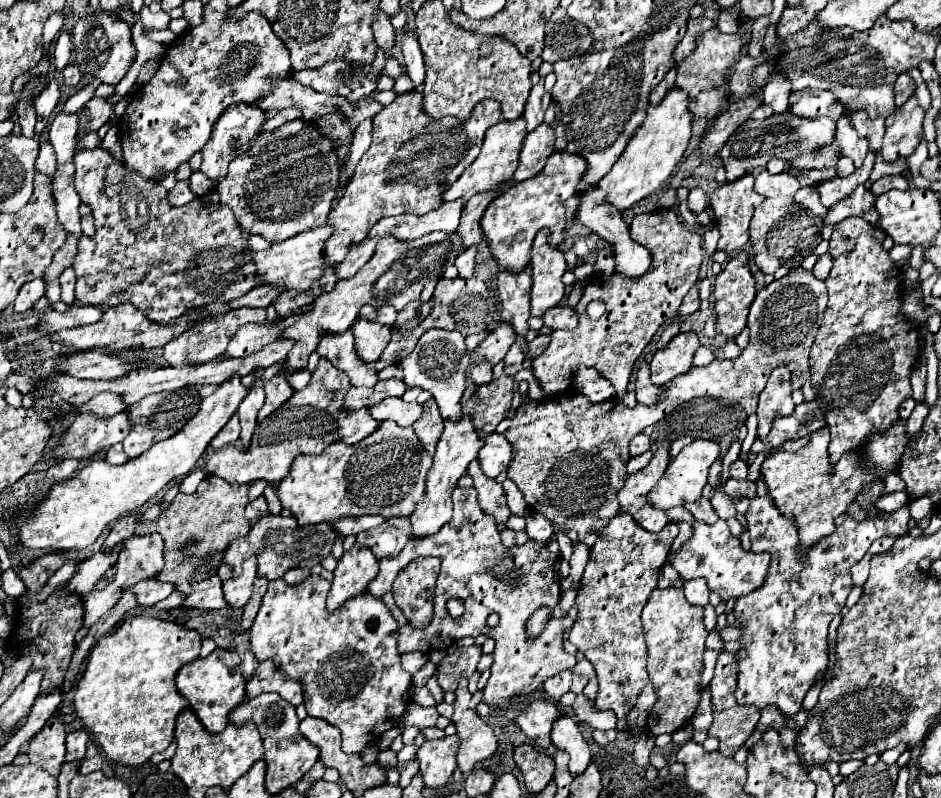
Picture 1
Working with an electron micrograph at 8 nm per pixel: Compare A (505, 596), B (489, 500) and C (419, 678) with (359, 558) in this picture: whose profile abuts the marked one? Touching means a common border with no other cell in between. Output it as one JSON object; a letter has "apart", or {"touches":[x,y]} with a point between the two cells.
{"A":{"touches":[375,575]},"B":"apart","C":"apart"}

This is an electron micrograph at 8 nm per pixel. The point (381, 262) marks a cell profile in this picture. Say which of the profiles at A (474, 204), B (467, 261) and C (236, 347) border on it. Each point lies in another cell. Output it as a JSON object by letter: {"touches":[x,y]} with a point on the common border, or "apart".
{"A":{"touches":[460,239]},"B":{"touches":[457,256]},"C":{"touches":[289,325]}}

